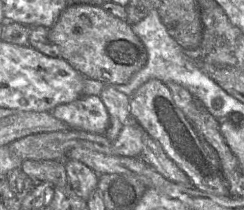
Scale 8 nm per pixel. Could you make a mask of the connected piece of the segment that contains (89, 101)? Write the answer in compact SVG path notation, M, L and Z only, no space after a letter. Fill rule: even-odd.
M82 95L73 102L57 105L51 113L73 130L104 134L109 126L108 112L98 96Z

